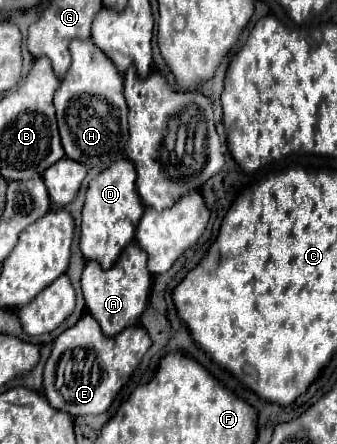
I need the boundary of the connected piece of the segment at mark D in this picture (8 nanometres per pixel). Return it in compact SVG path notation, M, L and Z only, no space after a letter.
M119 159L89 183L79 237L79 249L83 257L99 261L103 269L109 269L117 261L123 247L133 241L141 215L143 203L135 189L135 165L129 159Z

